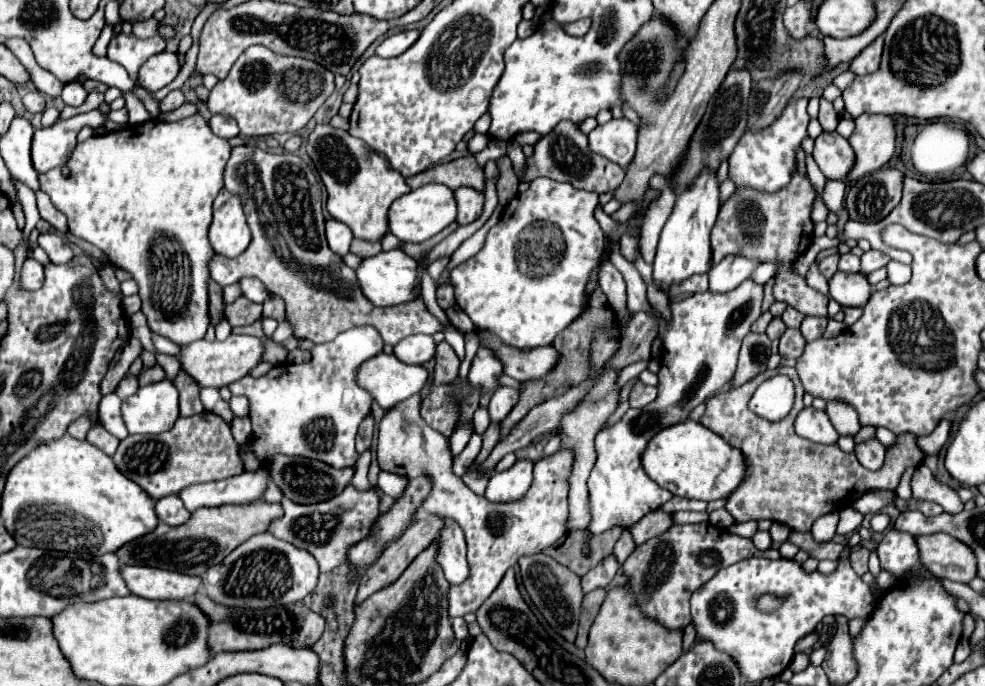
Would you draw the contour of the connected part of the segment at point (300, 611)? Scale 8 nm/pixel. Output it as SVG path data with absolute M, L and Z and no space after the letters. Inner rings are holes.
M196 594L192 598L208 620L212 620L212 628L208 628L208 648L212 652L242 652L242 650L262 650L272 644L290 644L292 648L310 648L324 632L324 618L314 614L304 604L290 604L290 606L276 606L266 610L252 610L252 608L228 608L216 604L206 594Z

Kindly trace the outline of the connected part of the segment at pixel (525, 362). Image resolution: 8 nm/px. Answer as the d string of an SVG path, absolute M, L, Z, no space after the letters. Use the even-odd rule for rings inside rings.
M476 332L476 336L478 344L492 346L496 356L500 356L500 362L504 362L504 374L508 374L518 382L544 376L560 360L558 352L552 346L520 350L500 344L500 340L492 336L492 332Z

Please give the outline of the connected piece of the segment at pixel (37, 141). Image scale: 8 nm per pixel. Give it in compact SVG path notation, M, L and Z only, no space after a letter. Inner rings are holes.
M92 110L86 114L78 114L70 120L58 120L54 126L40 128L34 132L32 138L32 166L36 172L48 172L56 166L62 166L74 146L76 146L76 136L84 126L90 128L100 128L104 126L106 120L112 120L119 126L128 124L128 110L110 110L108 114L100 114L100 110Z

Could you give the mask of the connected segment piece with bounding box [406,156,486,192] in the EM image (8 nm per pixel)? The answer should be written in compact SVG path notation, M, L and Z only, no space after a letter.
M464 156L464 158L458 158L458 160L446 162L446 164L432 166L430 170L420 172L420 174L408 178L406 182L412 190L416 190L424 184L430 184L430 182L436 182L436 184L448 186L450 190L456 190L460 186L470 186L470 188L482 192L484 190L484 180L486 180L484 170L476 162L476 158L474 156Z

